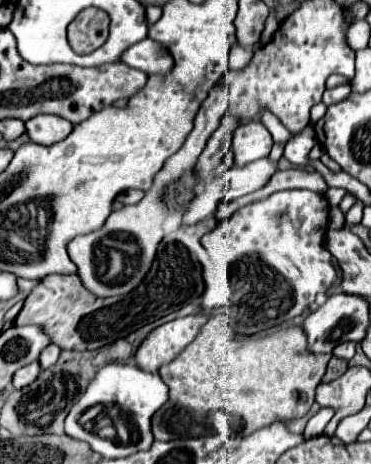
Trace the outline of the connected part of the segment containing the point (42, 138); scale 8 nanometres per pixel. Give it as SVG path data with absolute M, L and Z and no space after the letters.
M38 114L26 120L24 126L28 138L38 144L54 144L72 132L72 124L68 120L52 114Z

